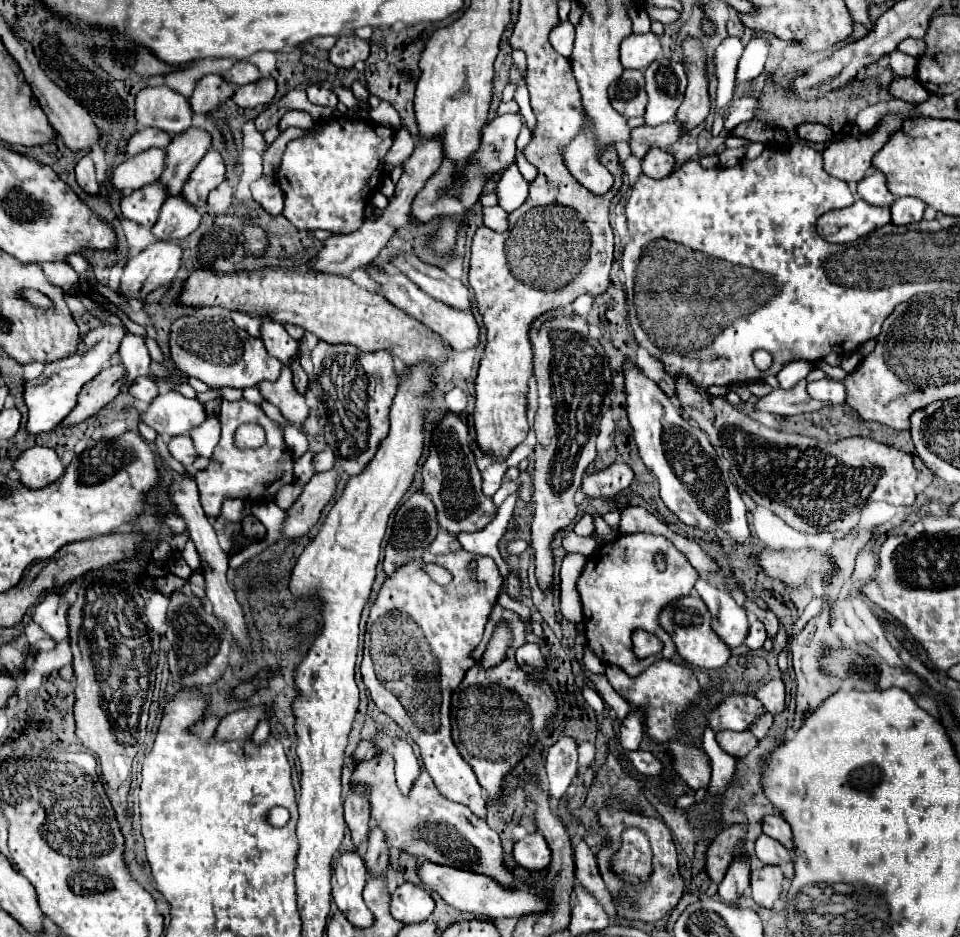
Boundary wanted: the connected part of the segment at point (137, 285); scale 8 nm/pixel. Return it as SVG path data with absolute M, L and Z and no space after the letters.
M158 240L126 262L120 290L130 298L144 298L148 292L174 280L182 258L178 242Z

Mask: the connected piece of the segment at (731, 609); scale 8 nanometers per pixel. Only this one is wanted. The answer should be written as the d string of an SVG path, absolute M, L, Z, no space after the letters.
M702 578L696 580L694 590L712 616L712 630L716 632L716 636L726 642L728 648L740 646L748 634L746 610L738 606L726 590L720 590Z

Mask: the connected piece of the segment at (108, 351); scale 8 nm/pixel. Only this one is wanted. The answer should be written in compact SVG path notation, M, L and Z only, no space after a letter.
M116 326L90 330L74 356L48 364L38 378L24 382L24 402L28 406L28 422L26 422L28 436L52 430L76 406L78 390L108 364L110 356L118 350L124 332L126 328L116 328Z

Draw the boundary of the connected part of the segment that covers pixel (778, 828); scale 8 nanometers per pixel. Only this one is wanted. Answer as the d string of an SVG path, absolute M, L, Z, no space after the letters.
M770 814L770 816L764 816L762 818L762 832L774 840L778 840L780 844L784 844L786 848L792 848L792 832L790 832L790 826L788 822L778 816L778 814Z

